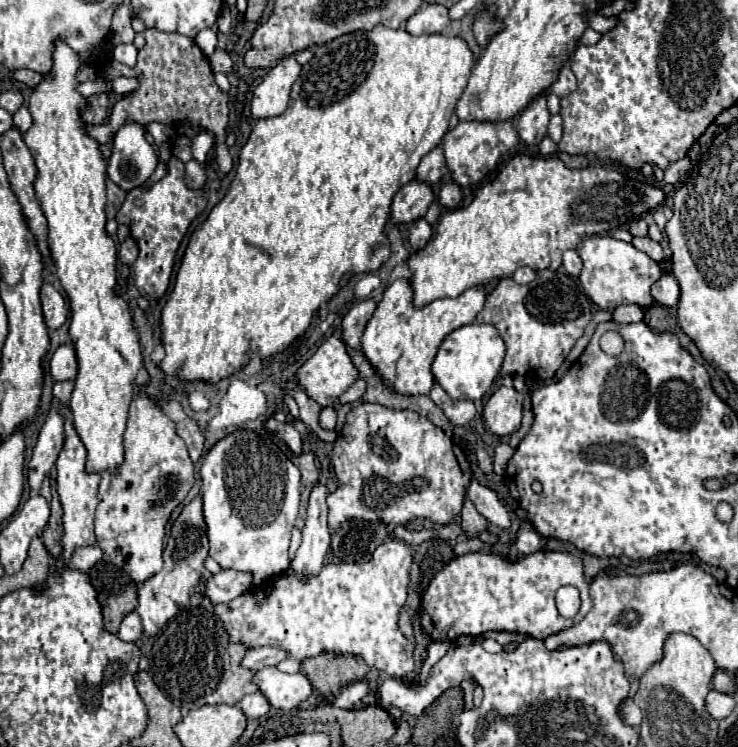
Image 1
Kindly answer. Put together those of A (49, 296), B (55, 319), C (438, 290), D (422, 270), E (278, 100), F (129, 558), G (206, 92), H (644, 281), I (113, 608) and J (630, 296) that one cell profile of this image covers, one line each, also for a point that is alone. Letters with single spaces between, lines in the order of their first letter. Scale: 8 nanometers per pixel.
A B
C D
E
F
G
H J
I

